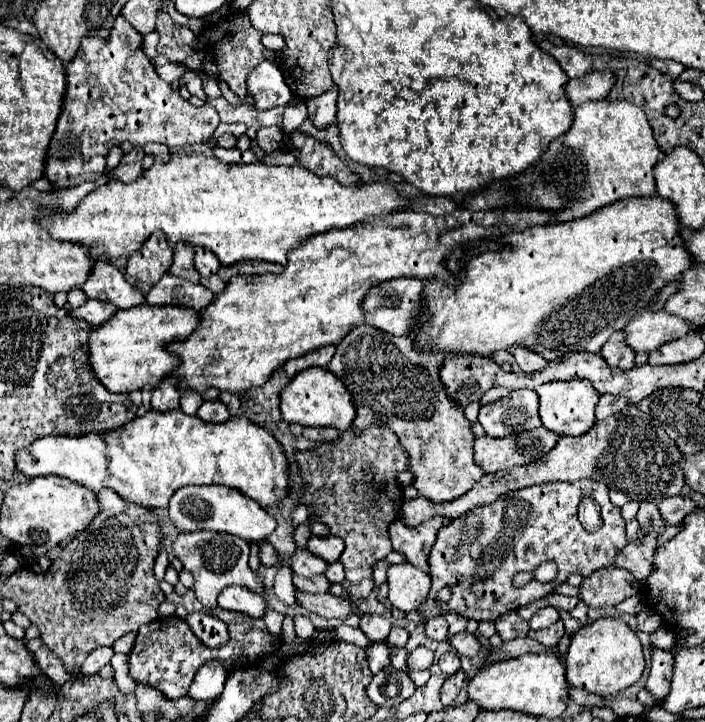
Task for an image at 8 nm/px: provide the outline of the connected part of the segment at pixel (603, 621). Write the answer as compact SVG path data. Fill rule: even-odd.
M600 618L592 624L582 626L570 640L566 654L566 680L570 686L584 688L586 692L602 698L616 696L618 692L632 686L644 670L642 644L636 632L618 618Z

